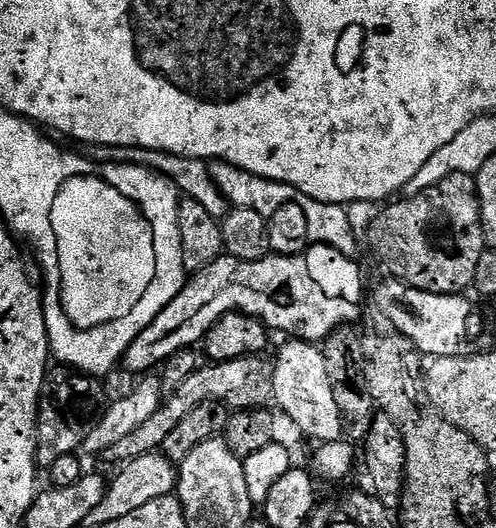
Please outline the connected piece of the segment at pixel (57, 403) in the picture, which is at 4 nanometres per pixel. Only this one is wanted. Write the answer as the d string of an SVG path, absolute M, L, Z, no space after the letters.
M74 369L51 370L42 382L42 392L38 395L38 420L36 421L37 462L49 469L52 461L59 457L82 451L82 443L92 433L94 424L104 414L102 391L94 384L95 380Z

